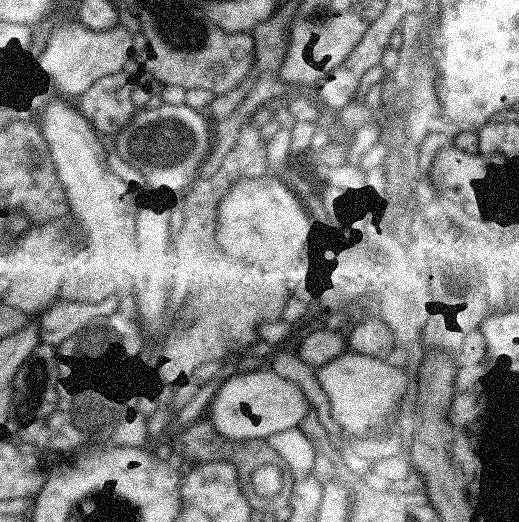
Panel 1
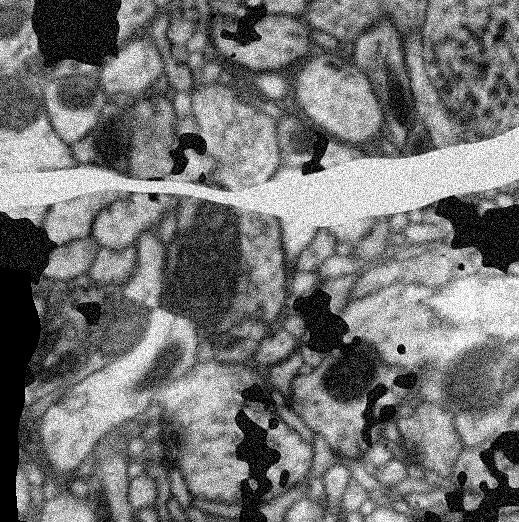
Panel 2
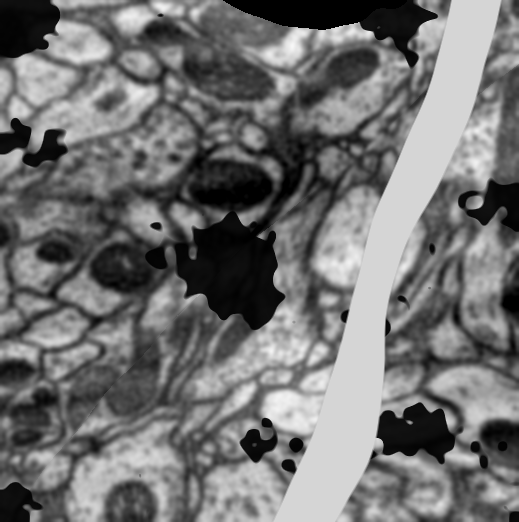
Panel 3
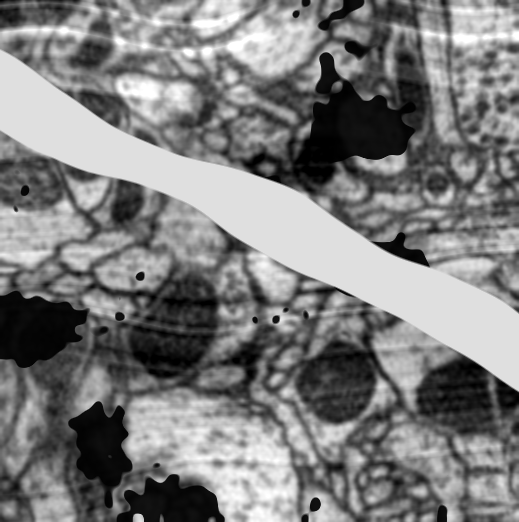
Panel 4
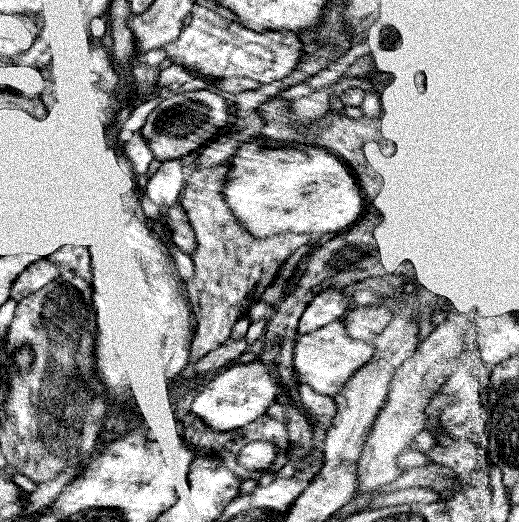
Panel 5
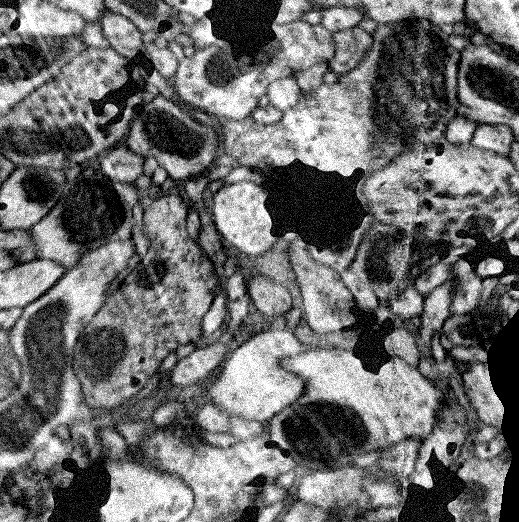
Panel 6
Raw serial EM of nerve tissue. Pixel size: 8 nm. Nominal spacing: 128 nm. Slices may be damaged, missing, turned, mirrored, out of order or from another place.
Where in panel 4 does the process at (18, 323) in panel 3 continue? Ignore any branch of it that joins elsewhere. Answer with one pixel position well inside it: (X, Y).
(79, 257)

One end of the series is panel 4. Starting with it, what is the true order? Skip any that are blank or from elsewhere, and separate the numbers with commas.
4, 2, 6, 3, 1, 5

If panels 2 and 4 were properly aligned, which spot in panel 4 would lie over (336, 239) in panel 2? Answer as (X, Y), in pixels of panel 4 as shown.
(353, 220)

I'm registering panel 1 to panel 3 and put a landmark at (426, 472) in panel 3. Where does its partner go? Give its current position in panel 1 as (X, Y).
(301, 457)

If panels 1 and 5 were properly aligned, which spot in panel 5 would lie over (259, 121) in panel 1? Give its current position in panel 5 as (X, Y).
(300, 103)

